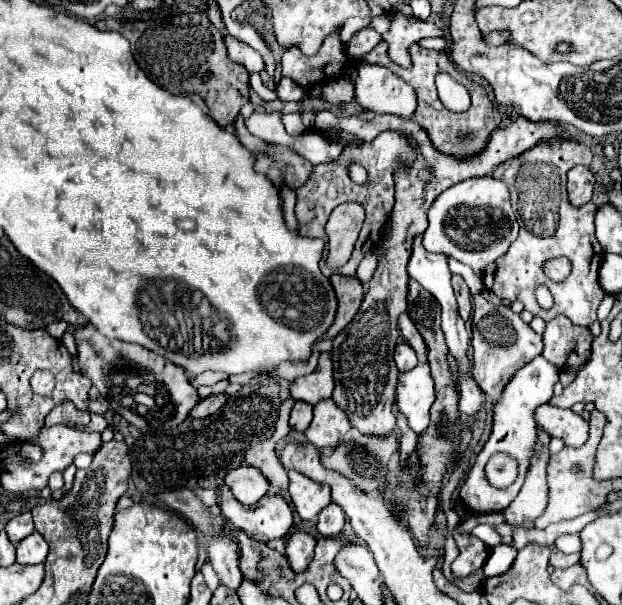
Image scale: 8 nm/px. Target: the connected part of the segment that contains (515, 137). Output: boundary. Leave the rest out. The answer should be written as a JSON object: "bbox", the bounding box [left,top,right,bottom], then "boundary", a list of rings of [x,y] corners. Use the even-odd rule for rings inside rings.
{"bbox":[316,110,562,434],"boundary":[[[322,110],[316,114],[316,128],[318,130],[340,130],[354,134],[358,138],[370,140],[376,138],[384,130],[396,130],[410,138],[410,142],[416,142],[416,150],[422,158],[422,162],[416,162],[412,168],[402,168],[396,172],[396,204],[390,214],[390,234],[382,240],[382,256],[378,258],[376,272],[368,284],[368,290],[364,294],[362,306],[352,318],[352,322],[332,340],[332,362],[334,362],[334,402],[346,412],[352,426],[366,434],[388,434],[396,426],[396,418],[392,414],[392,404],[396,398],[396,382],[398,382],[398,368],[392,360],[394,348],[398,344],[398,316],[406,310],[406,264],[410,258],[410,240],[414,240],[416,234],[422,234],[428,226],[426,222],[426,210],[430,204],[450,186],[476,176],[490,174],[498,164],[504,160],[510,160],[540,140],[550,140],[554,136],[562,136],[562,128],[556,128],[550,122],[530,122],[516,118],[516,122],[508,124],[498,132],[498,128],[490,134],[484,150],[472,158],[454,158],[438,152],[428,132],[416,124],[414,120],[406,120],[400,116],[386,116],[376,114],[374,120],[362,122],[356,116],[340,116],[330,110]]]}

